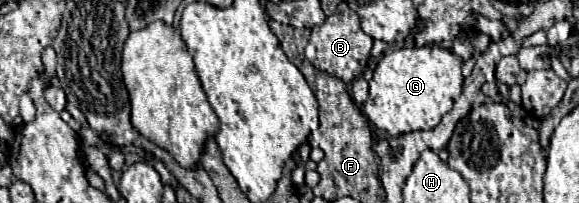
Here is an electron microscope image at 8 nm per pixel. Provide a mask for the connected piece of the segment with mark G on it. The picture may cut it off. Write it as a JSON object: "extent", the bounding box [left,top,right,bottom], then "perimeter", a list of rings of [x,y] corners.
{"extent":[363,45,461,136],"perimeter":[[[438,45],[401,48],[385,54],[377,64],[363,112],[379,130],[389,132],[391,136],[433,130],[451,110],[455,98],[461,96],[461,88],[461,60],[451,50],[443,50]]]}

